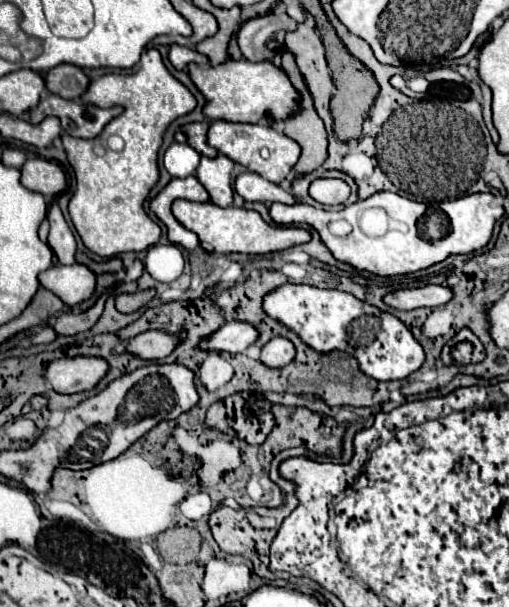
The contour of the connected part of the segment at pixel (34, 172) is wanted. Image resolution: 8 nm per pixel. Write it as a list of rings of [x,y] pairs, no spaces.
[[[33,157],[21,167],[21,185],[41,195],[59,195],[65,189],[65,173],[55,161]]]

